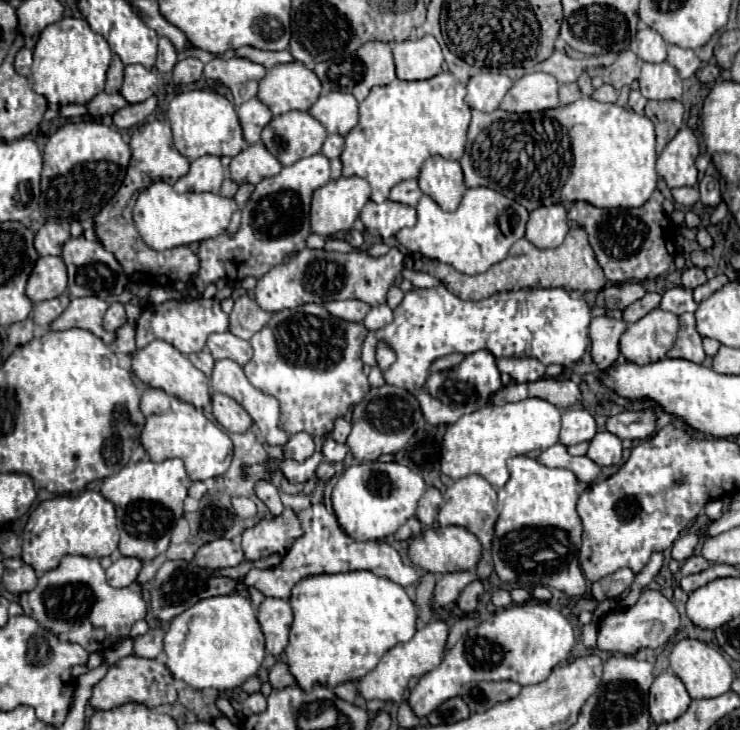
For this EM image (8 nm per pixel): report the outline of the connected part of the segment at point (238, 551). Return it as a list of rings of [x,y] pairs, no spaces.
[[[217,539],[207,545],[203,545],[197,555],[195,563],[207,569],[225,569],[225,567],[235,567],[245,559],[241,545],[229,541],[229,539]]]

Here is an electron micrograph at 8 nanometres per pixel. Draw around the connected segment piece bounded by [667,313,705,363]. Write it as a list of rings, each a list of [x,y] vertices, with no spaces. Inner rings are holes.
[[[683,313],[679,315],[679,335],[673,345],[673,349],[667,353],[667,357],[679,357],[687,359],[693,363],[703,363],[705,351],[703,351],[703,341],[701,335],[695,329],[695,317],[693,313]]]

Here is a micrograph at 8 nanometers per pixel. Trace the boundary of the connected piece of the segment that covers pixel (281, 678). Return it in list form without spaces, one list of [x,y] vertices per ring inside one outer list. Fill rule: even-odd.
[[[283,661],[275,663],[273,669],[271,669],[271,673],[269,673],[269,683],[273,685],[273,689],[281,689],[281,687],[285,689],[285,687],[293,685],[295,683],[295,677],[291,675],[289,665],[283,663]]]

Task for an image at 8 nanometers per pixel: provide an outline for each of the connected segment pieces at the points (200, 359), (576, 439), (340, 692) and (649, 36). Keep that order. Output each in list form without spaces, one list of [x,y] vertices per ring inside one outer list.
[[[203,349],[203,351],[199,351],[199,353],[193,353],[193,355],[189,355],[189,361],[199,369],[199,371],[203,371],[207,377],[211,377],[211,371],[213,371],[213,365],[215,365],[215,359],[211,357],[211,353],[209,353],[209,349]]]
[[[569,407],[561,411],[561,431],[559,443],[563,445],[577,445],[583,441],[591,441],[597,433],[597,423],[593,415],[584,408]]]
[[[349,681],[349,683],[341,683],[341,685],[337,685],[333,691],[335,691],[335,695],[337,695],[337,697],[341,697],[343,701],[349,701],[349,703],[357,697],[355,685],[353,685],[351,681]]]
[[[641,27],[637,31],[633,51],[647,63],[663,63],[667,59],[667,43],[651,27]]]

